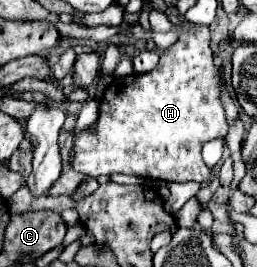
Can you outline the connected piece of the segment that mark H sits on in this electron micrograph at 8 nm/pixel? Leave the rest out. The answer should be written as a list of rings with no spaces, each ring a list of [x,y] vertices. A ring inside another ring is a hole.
[[[197,25],[189,33],[181,33],[177,43],[163,51],[159,65],[145,75],[129,75],[115,79],[99,105],[95,131],[91,127],[73,133],[73,169],[91,177],[125,173],[145,179],[161,181],[209,181],[211,169],[201,159],[201,147],[207,141],[227,135],[227,119],[221,103],[221,77],[213,65],[213,51],[209,47],[209,27]]]

